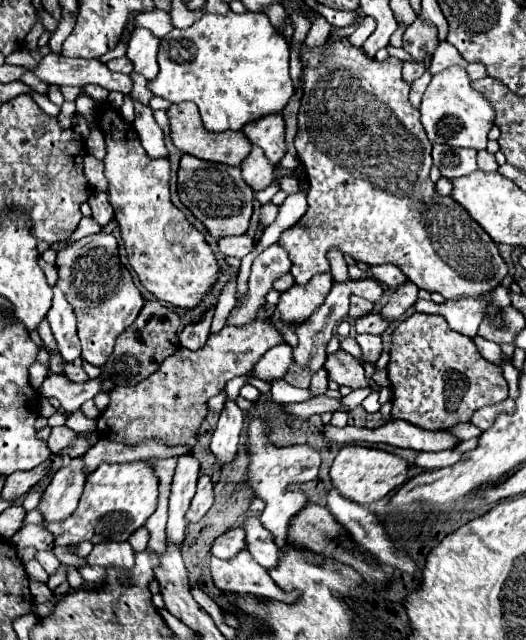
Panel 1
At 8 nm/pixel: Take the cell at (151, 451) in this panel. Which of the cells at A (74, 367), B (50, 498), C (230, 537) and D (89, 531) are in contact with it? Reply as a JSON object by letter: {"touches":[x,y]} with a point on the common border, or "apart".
{"A":"apart","B":{"touches":[84,466]},"C":"apart","D":{"touches":[116,462]}}

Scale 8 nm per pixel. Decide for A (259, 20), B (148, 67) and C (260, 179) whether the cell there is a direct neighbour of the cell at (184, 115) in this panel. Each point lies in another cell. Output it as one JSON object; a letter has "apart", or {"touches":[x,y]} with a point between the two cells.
{"A":{"touches":[201,118]},"B":"apart","C":{"touches":[247,156]}}

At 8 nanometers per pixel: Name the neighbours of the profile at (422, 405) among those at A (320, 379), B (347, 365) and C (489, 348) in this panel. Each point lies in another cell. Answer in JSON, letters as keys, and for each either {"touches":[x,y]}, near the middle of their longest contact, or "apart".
{"A":"apart","B":"apart","C":{"touches":[483,355]}}

